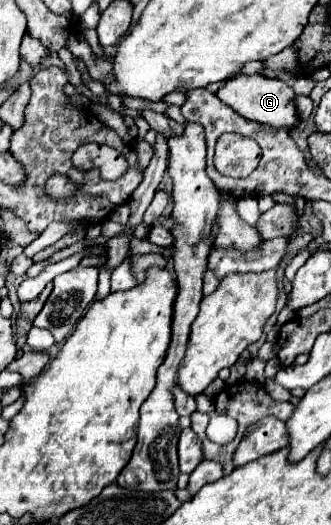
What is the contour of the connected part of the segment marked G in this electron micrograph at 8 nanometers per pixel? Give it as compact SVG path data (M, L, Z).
M240 75L236 79L226 81L226 85L216 95L220 97L220 101L230 105L236 113L240 113L246 119L252 119L276 129L288 129L288 131L292 131L300 123L298 109L294 103L296 93L284 81L268 79L264 75Z

